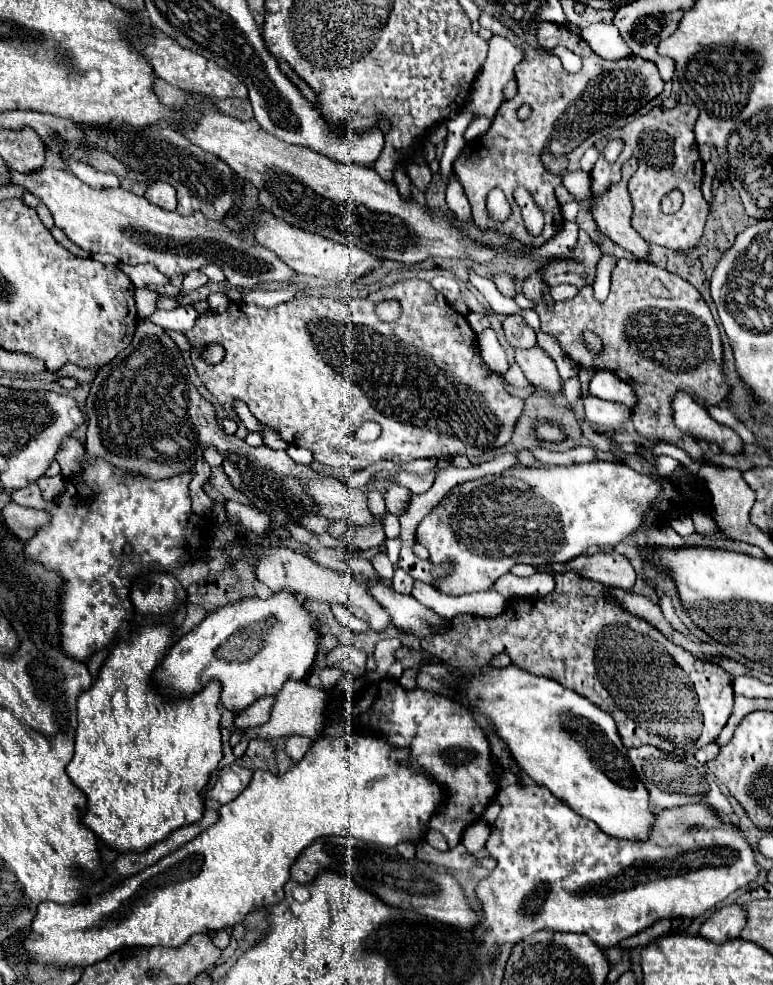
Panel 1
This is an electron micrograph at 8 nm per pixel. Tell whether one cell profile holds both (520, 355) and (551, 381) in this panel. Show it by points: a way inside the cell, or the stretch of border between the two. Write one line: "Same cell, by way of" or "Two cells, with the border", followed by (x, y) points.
Same cell, by way of (527, 367)

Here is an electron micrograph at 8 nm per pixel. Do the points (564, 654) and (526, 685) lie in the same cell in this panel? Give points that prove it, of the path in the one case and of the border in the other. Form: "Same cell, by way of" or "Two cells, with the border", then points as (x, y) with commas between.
Two cells, with the border (510, 663), (513, 663), (514, 667), (519, 667), (522, 671), (530, 672), (530, 675), (546, 676), (556, 680), (565, 688), (577, 692), (578, 695)

